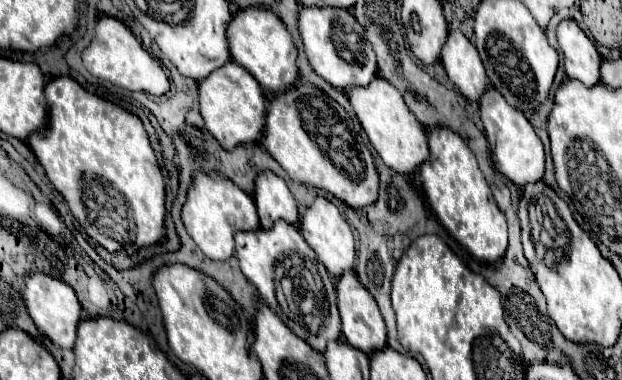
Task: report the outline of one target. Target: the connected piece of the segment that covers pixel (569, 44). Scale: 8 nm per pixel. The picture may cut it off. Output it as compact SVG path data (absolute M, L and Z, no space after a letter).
M566 19L556 27L556 37L564 53L564 65L570 79L582 81L586 87L592 87L600 81L600 61L594 43L578 27L574 19Z

